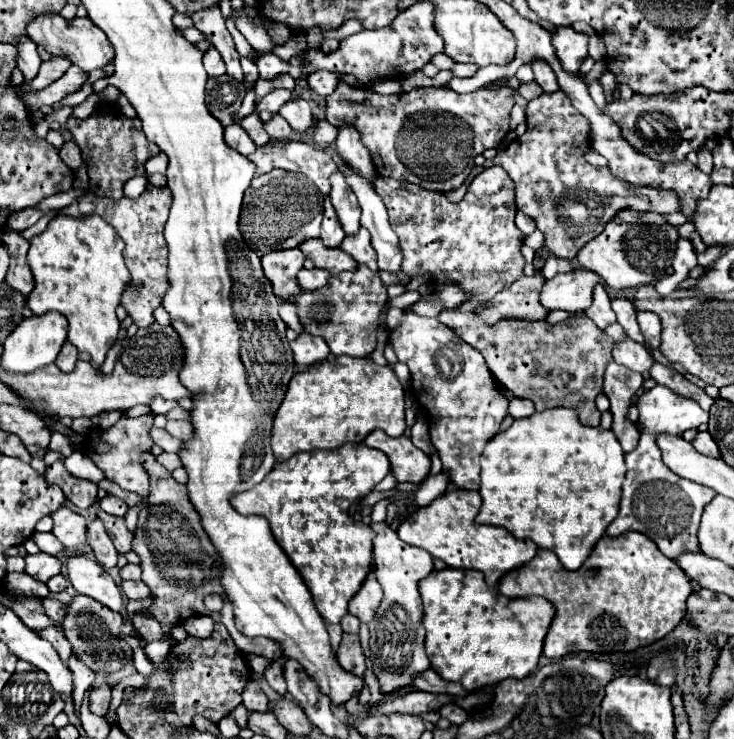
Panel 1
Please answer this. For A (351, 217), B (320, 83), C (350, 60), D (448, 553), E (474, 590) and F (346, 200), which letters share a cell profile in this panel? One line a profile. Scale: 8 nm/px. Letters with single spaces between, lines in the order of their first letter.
A F
B
C
D
E

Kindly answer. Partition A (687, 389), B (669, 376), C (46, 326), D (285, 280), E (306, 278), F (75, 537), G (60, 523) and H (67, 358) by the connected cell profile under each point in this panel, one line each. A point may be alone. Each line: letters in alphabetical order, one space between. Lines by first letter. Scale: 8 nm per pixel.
A B
C
D
E
F G
H

